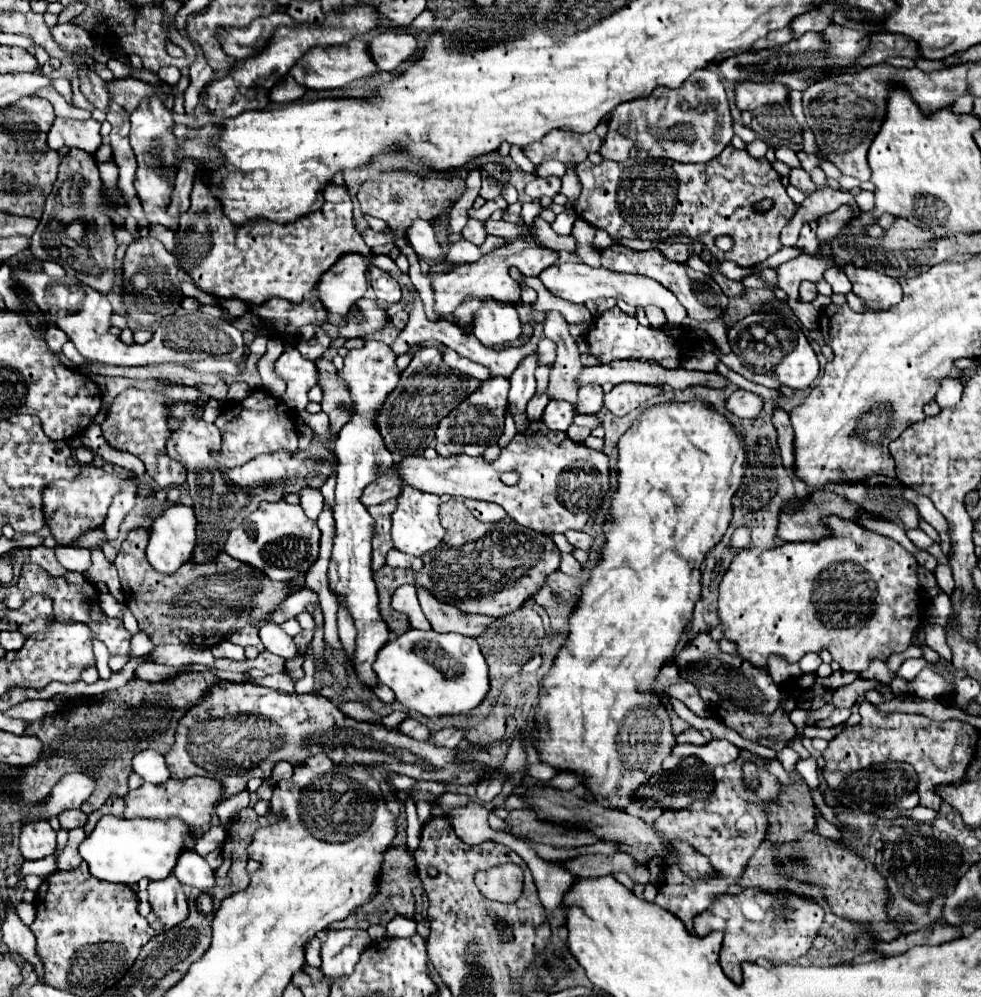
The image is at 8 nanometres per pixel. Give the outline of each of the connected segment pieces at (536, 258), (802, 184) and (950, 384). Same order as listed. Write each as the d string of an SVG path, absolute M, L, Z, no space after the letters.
M518 237L508 241L504 247L480 257L474 263L464 263L464 265L456 265L454 269L440 273L432 279L432 289L434 289L434 299L436 299L436 311L440 315L452 313L458 305L462 305L462 301L466 297L494 297L494 299L502 299L502 301L518 301L520 299L520 283L514 281L510 277L510 267L520 269L520 273L528 275L528 277L536 277L542 273L542 269L554 265L558 261L558 253L552 249L546 249L542 245L538 245L536 241L532 241L530 237Z
M792 169L792 173L790 173L790 185L794 185L796 189L800 189L806 195L812 195L816 191L816 185L812 183L810 175L804 169Z
M946 377L940 383L940 389L936 393L936 403L940 407L954 407L960 401L962 395L962 381L958 381L956 377Z

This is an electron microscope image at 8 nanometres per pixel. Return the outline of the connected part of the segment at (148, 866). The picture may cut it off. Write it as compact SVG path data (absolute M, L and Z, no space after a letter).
M102 817L90 837L80 845L80 855L88 863L90 873L108 883L134 885L140 879L162 881L172 875L178 857L188 849L186 839L194 839L196 831L184 821L172 817L166 821L154 819L122 819Z

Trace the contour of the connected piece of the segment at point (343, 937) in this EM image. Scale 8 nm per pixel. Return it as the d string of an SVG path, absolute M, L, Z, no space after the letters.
M328 929L322 941L322 971L330 981L350 975L360 953L370 945L370 937L362 929Z

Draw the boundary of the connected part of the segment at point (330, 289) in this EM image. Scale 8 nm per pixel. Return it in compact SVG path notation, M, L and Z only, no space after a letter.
M356 253L342 257L318 283L318 299L328 313L348 315L352 305L364 297L368 283L368 261Z

